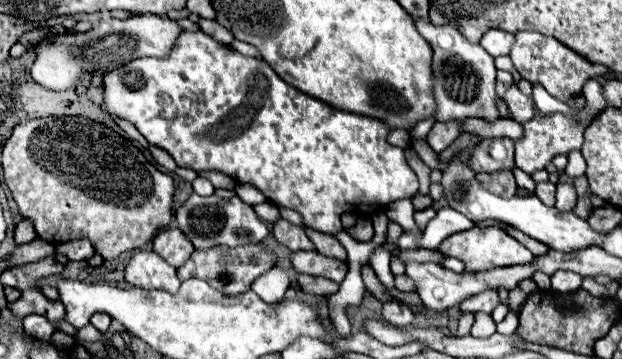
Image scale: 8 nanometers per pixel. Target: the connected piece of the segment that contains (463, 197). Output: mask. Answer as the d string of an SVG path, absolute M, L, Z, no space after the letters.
M476 132L470 134L472 136L472 146L456 152L452 156L452 160L448 162L448 166L442 172L442 186L444 186L444 198L448 202L450 208L458 210L460 214L468 216L474 222L482 222L482 220L500 220L504 224L514 226L516 230L532 236L534 240L550 246L552 250L558 252L574 252L586 246L602 246L600 242L604 240L604 234L596 234L586 220L578 218L574 212L558 212L556 208L544 206L534 194L532 196L512 196L512 198L504 198L504 196L496 196L490 190L486 190L484 186L480 186L480 180L476 180L476 172L470 168L470 156L476 148L476 144L480 142L480 136Z

